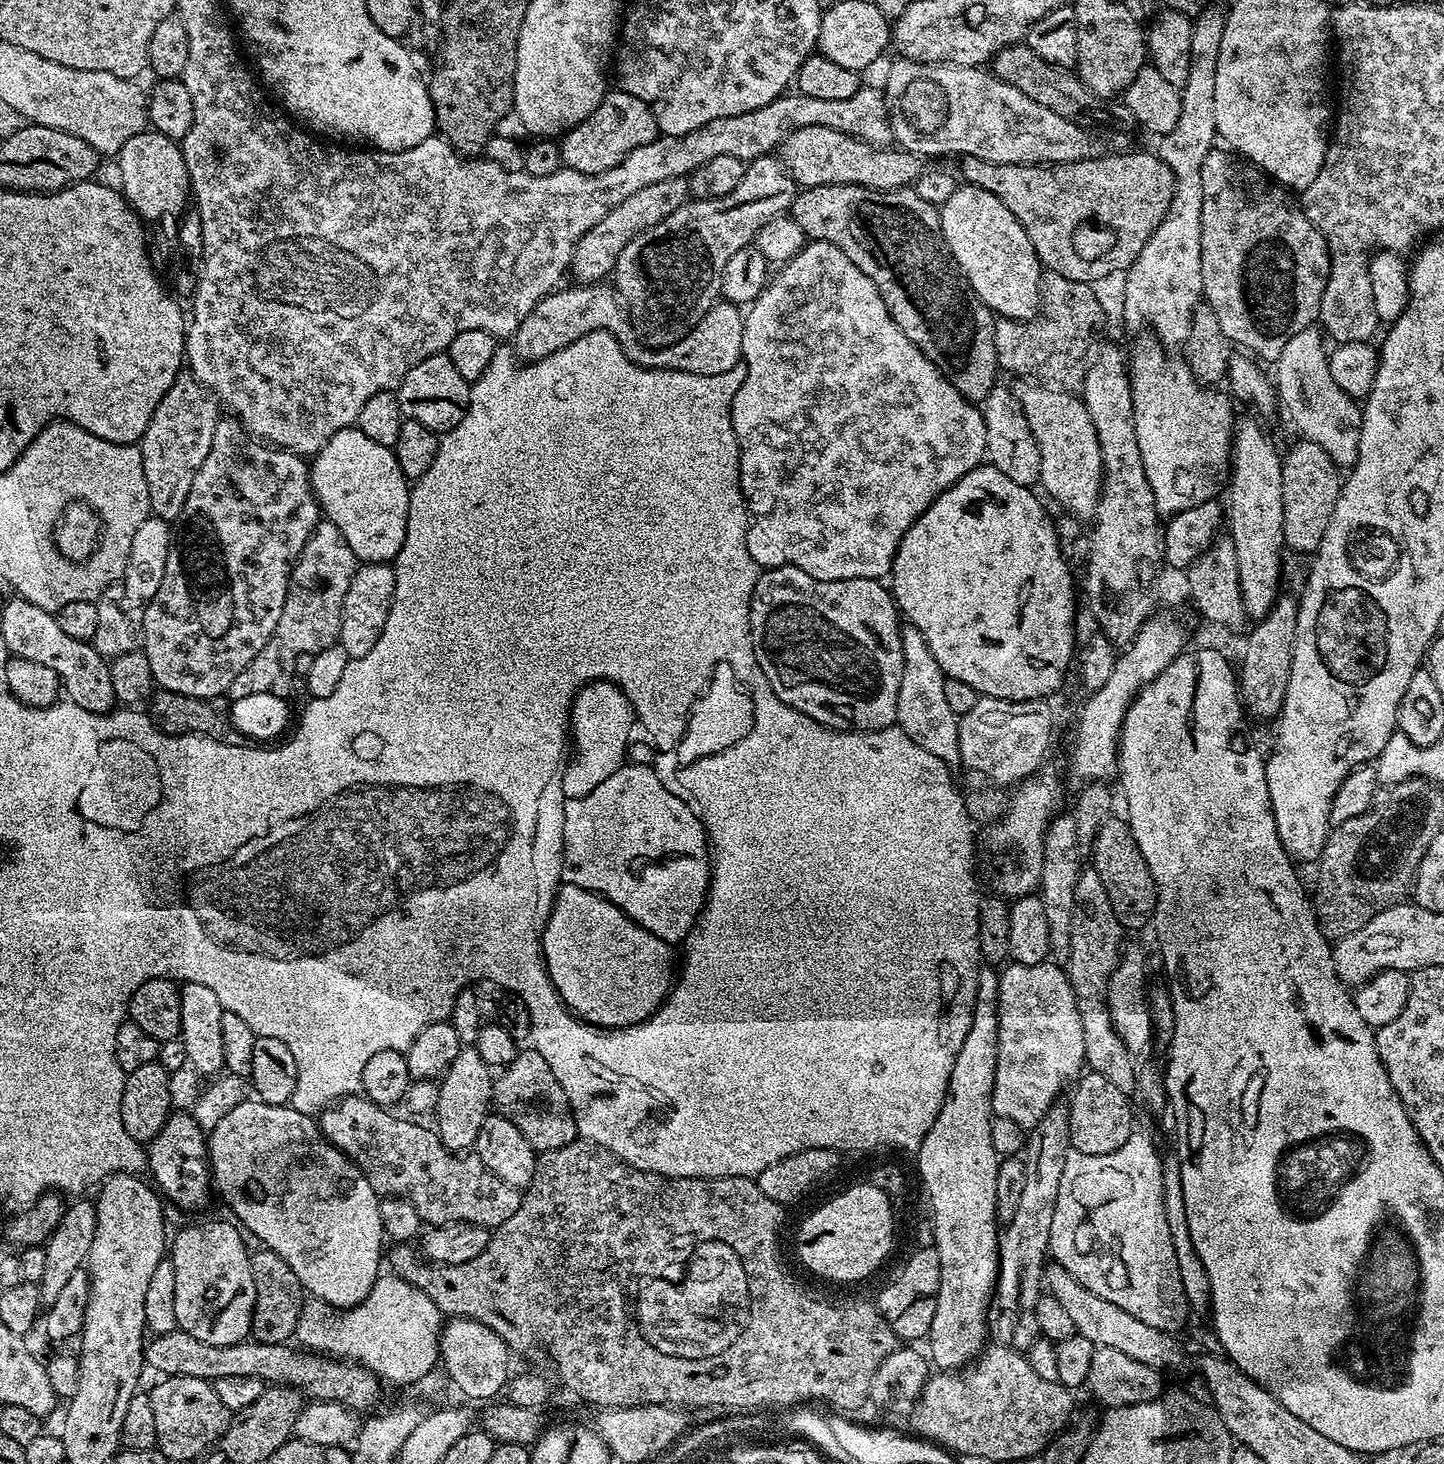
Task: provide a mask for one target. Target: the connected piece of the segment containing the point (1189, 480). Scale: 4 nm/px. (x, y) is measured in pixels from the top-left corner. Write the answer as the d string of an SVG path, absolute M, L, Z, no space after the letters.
M1155 335L1137 336L1132 352L1130 348L1126 356L1134 402L1134 434L1138 434L1142 470L1146 470L1146 482L1154 490L1157 513L1171 518L1190 506L1217 499L1216 491L1229 483L1233 401L1216 392L1220 390L1215 387L1201 384L1187 359L1168 356L1169 349Z

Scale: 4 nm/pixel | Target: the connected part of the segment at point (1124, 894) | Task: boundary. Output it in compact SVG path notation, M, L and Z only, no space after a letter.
M1109 815L1098 826L1097 836L1090 849L1091 867L1095 868L1098 878L1102 878L1102 886L1106 886L1106 898L1110 898L1110 906L1114 906L1114 914L1120 927L1125 930L1140 928L1156 915L1156 887L1150 874L1150 866L1146 866L1146 858L1142 858L1142 850L1138 850L1138 842L1134 842L1132 828L1127 819Z

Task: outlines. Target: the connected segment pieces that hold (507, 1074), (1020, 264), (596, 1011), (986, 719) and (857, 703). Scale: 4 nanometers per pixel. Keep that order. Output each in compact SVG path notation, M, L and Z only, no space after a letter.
M534 1050L517 1051L514 1062L504 1065L494 1080L492 1103L499 1115L522 1130L522 1138L526 1138L537 1153L558 1150L577 1139L576 1123L566 1094L550 1066L546 1066L546 1058Z
M965 183L939 209L946 246L976 297L997 317L1033 320L1040 311L1042 265L1034 254L1034 246L1030 246L1030 238L1026 238L1026 230L1018 226L1018 218L990 190Z
M564 882L557 887L556 901L552 904L552 913L548 915L544 927L542 947L548 977L552 979L556 992L579 1019L597 1028L611 1030L641 1024L664 1003L664 997L668 995L674 983L673 945L635 924L606 897L582 886Z
M981 696L970 714L959 717L958 750L960 764L993 780L993 785L1019 785L1041 771L1040 763L1052 744L1052 712L1044 700L999 700Z
M787 564L781 568L770 568L761 571L758 582L754 586L754 594L750 602L750 630L754 654L758 658L760 676L778 694L780 703L793 708L795 712L806 714L806 718L814 718L822 726L831 728L833 732L873 732L883 728L891 728L896 724L896 707L898 706L898 686L902 686L904 659L902 658L902 617L896 607L892 593L881 581L870 578L846 578L845 580L819 580L810 578L806 570L798 570Z

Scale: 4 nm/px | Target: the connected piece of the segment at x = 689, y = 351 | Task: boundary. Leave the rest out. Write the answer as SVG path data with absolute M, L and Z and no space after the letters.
M718 302L681 340L655 353L655 367L678 370L686 374L726 374L730 366L741 363L743 325L744 312L737 305Z

